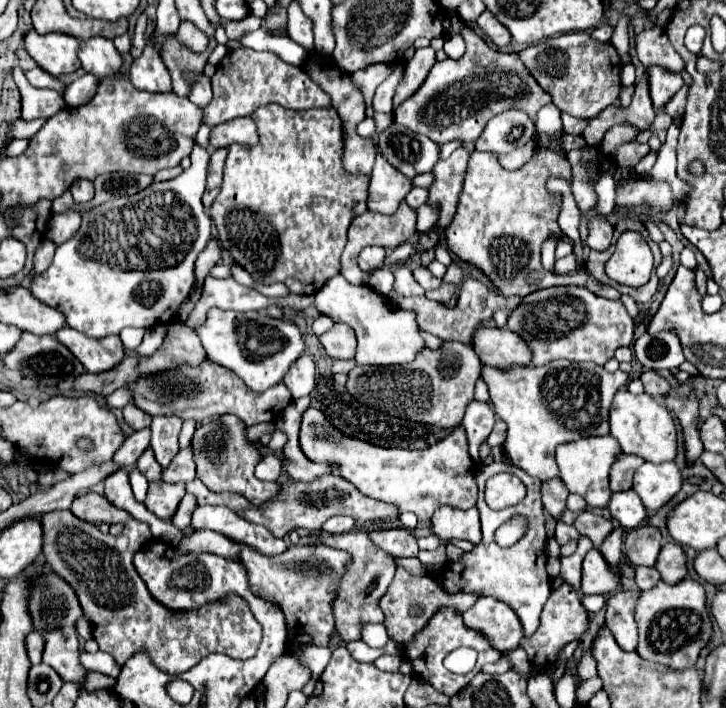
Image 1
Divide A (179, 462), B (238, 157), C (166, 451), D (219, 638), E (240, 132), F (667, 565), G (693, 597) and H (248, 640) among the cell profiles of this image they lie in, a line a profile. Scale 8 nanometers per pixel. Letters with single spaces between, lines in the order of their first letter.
A
B
C
D H
E
F
G

